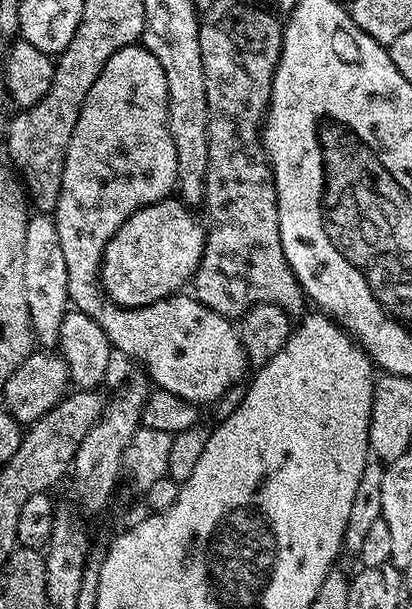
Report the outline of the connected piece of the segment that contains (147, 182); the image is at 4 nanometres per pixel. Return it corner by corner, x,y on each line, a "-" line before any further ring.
139,43
130,44
106,62
94,86
90,86
90,94
86,94
86,102
80,108
80,117
70,138
62,170
62,190
54,219
58,226
58,238
62,242
62,255
66,257
68,298
75,311
94,318
94,322
102,326
106,338
119,355
121,352
124,356
133,356
146,366
151,363
152,358
148,354
156,342
154,362
160,367
160,381
155,387
168,390
197,406
208,406
226,394
228,388
245,379
243,376
248,361
235,323
185,294
170,296
141,308
123,308
108,299
98,279
100,259
110,238
140,208
167,200
173,195
177,187
177,170
174,139
170,136
168,125
166,74
150,50

